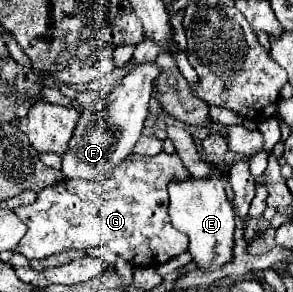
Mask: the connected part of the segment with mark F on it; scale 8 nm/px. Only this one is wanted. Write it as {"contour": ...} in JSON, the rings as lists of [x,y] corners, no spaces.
{"contour":[[[152,63],[138,65],[118,85],[116,91],[90,109],[84,109],[70,139],[70,149],[62,155],[62,173],[66,179],[104,181],[112,169],[134,153],[134,145],[142,135],[142,123],[148,117],[148,101],[154,93],[154,79],[160,69]]]}

